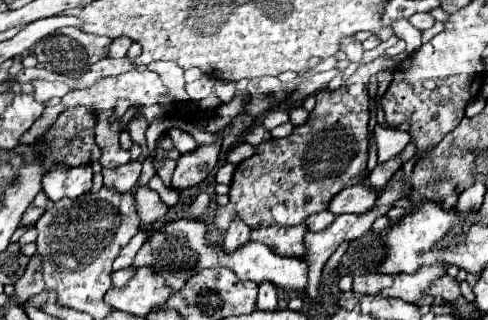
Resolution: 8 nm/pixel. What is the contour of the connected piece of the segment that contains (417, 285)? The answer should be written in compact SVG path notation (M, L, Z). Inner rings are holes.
M436 263L430 267L420 267L414 275L398 273L394 275L394 283L388 289L382 289L380 295L386 299L402 299L406 303L416 303L422 297L426 297L426 291L430 285L438 279L444 277L448 271L446 263Z

